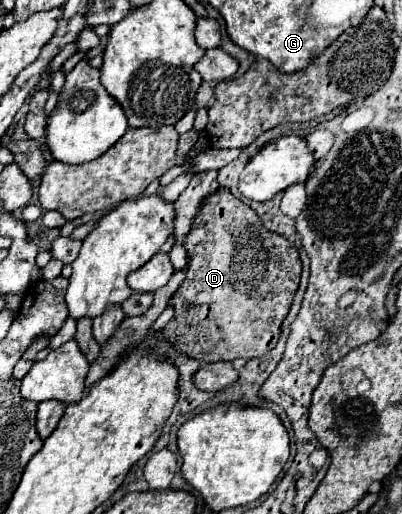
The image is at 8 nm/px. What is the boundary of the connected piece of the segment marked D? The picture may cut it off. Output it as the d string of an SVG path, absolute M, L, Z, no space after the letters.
M218 188L200 204L192 228L184 240L188 270L180 288L170 298L174 318L164 328L170 344L198 362L220 362L236 358L256 358L270 352L280 336L280 326L290 310L292 298L300 284L302 262L298 250L280 234L270 232L260 222L260 216L240 202L228 188Z

